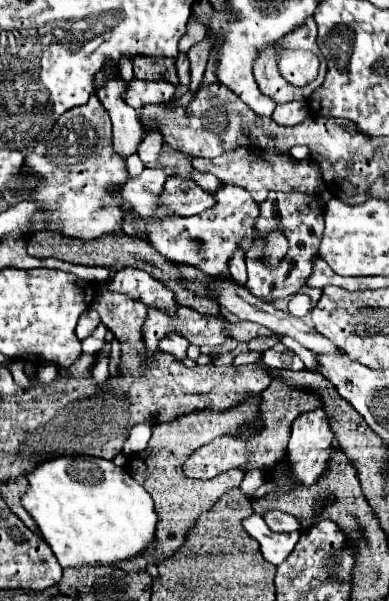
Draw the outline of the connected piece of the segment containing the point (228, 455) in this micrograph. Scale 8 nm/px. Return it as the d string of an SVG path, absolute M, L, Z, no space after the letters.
M277 377L261 393L263 429L259 429L259 433L255 433L255 435L249 435L245 441L239 435L225 435L225 437L211 441L209 445L203 445L183 463L183 467L185 467L183 473L187 477L193 477L193 479L213 479L215 475L229 471L229 469L235 469L235 467L245 469L245 471L249 471L249 469L271 471L285 457L291 423L299 415L313 411L317 407L323 407L323 399L313 389L307 389L307 387L301 387L301 385L289 385L281 377Z

